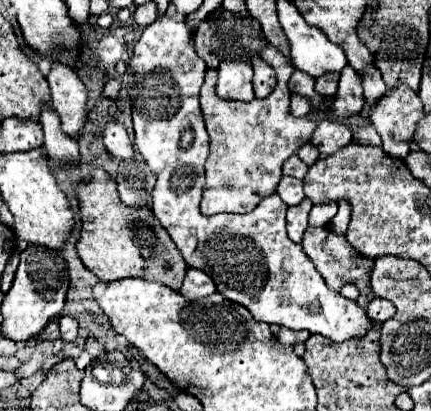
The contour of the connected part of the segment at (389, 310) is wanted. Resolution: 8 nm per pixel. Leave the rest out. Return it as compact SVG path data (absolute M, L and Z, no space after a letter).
M375 297L371 303L369 303L369 307L367 307L367 313L369 313L369 317L375 321L375 323L383 323L383 321L387 321L387 319L391 319L393 315L395 315L395 305L391 303L391 301L387 301L387 299L379 299L379 297Z

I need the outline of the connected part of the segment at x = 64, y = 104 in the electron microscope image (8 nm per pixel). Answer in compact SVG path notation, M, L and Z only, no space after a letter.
M55 61L47 77L51 87L51 105L61 117L61 129L73 139L83 135L83 125L87 121L87 89L73 69L65 63Z

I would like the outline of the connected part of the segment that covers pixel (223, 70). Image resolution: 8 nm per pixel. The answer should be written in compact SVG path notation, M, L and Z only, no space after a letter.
M243 59L221 61L217 95L223 99L239 99L239 101L255 99L251 77L253 77L253 69L247 61Z

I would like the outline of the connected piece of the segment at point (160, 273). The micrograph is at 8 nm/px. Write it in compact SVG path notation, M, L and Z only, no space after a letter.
M93 169L91 181L79 185L77 197L81 205L79 215L83 221L77 251L89 271L93 271L103 281L141 277L167 285L173 291L181 289L187 273L187 263L181 257L179 249L173 245L169 233L155 219L151 209L125 207L119 201L117 183L109 179L103 169Z

